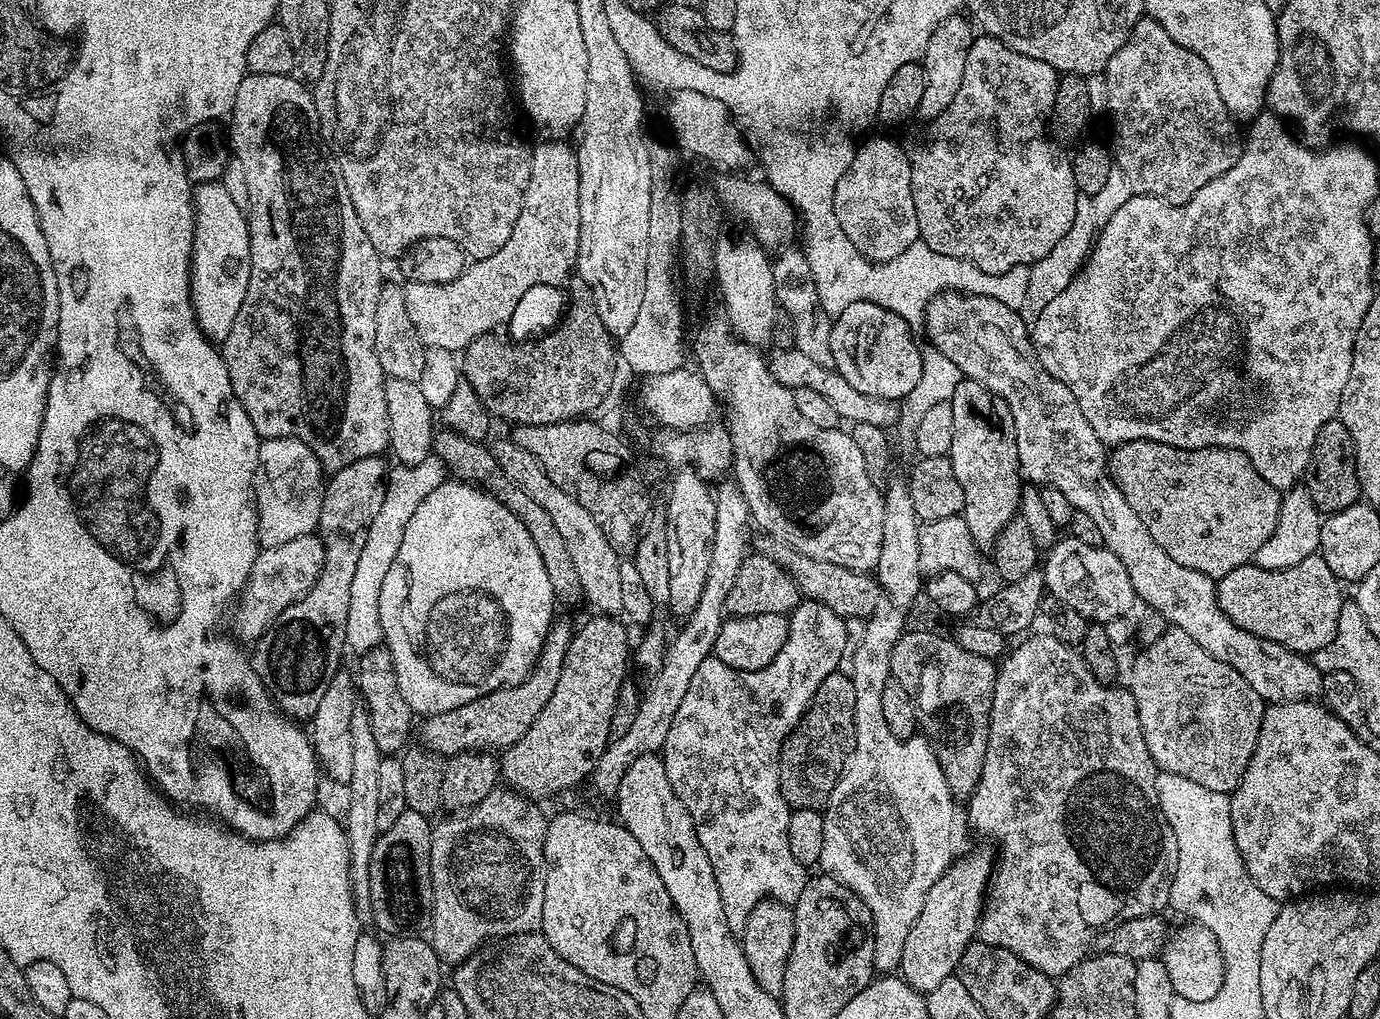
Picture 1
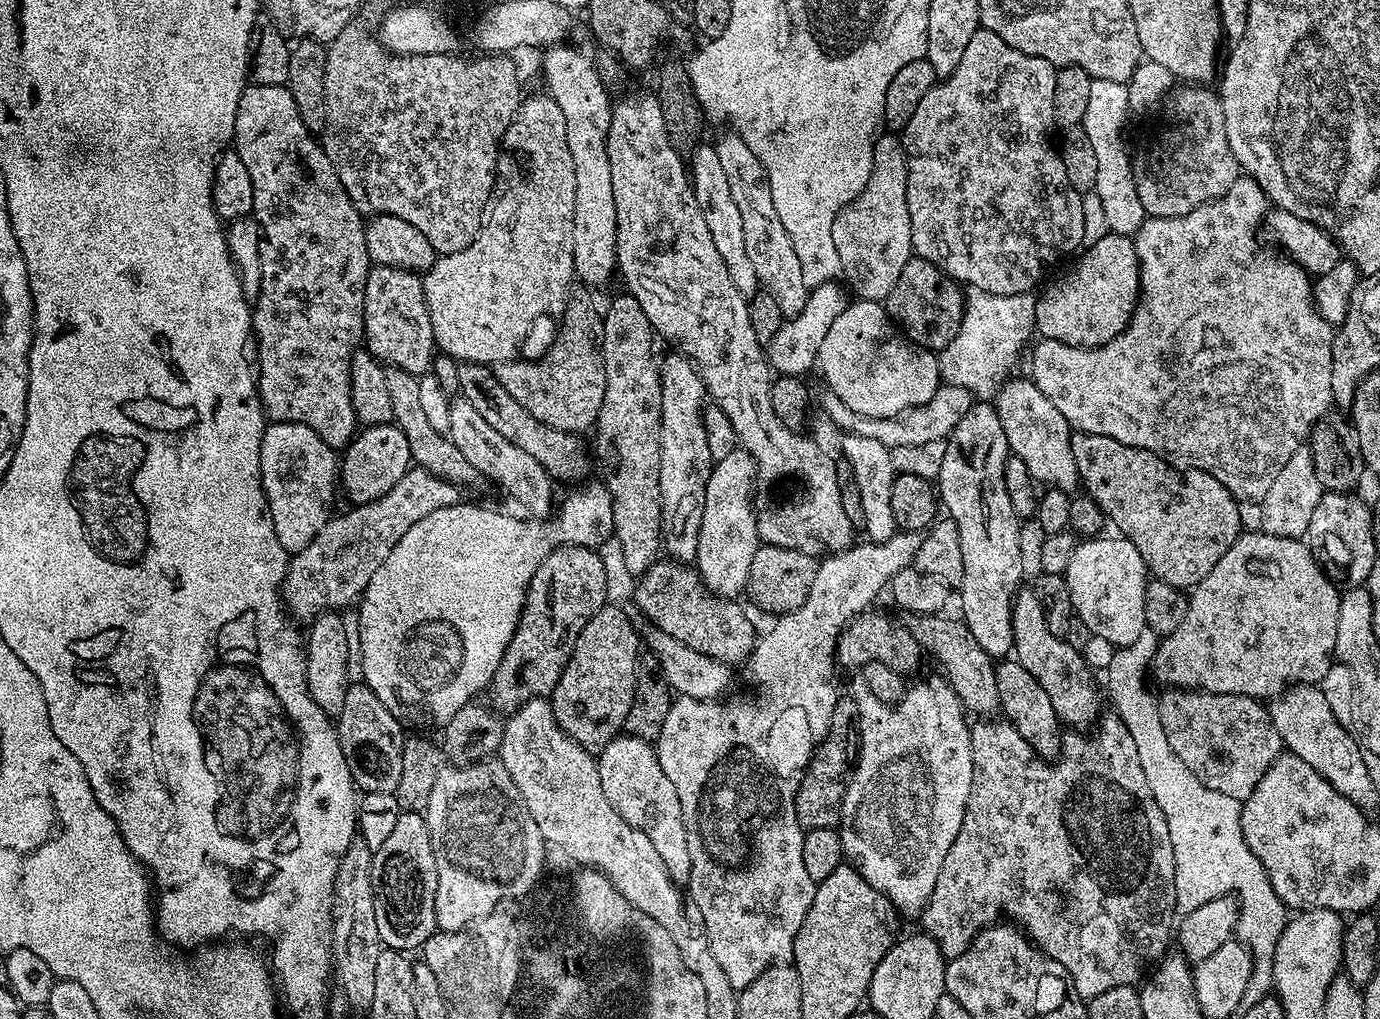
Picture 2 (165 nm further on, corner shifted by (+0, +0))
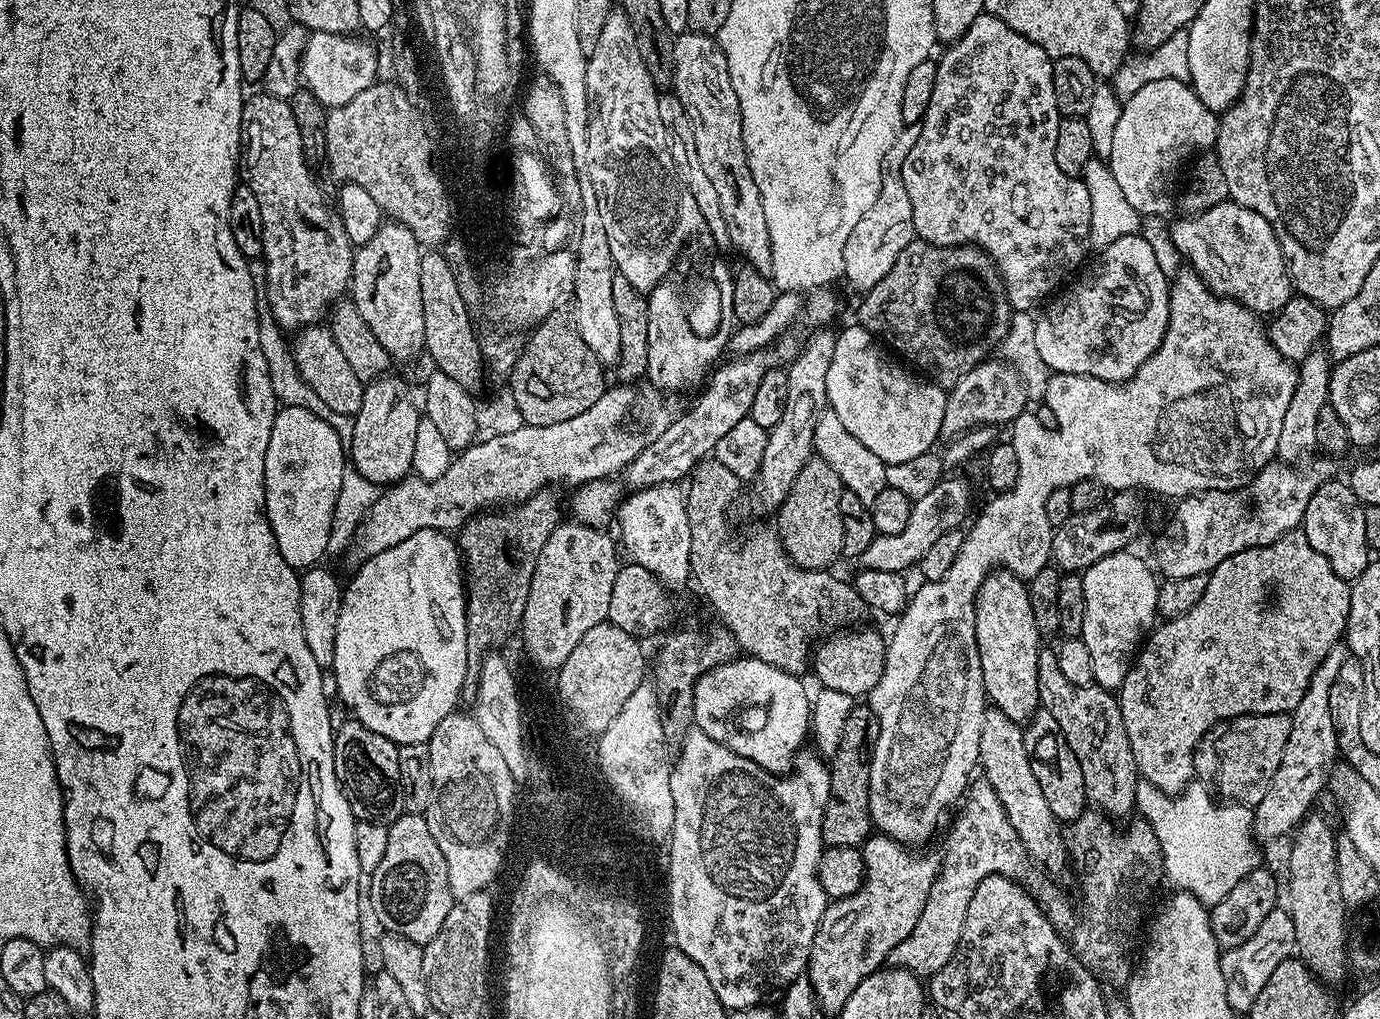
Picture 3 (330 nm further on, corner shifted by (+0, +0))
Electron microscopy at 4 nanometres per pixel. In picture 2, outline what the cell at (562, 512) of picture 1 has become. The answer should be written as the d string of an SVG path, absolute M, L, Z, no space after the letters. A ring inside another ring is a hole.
M461 396L453 397L450 406L450 426L447 435L466 458L466 462L478 469L485 479L488 477L498 482L527 511L525 513L529 517L543 519L542 516L554 506L554 482L548 471L526 450L521 450L512 442L506 441L498 430L491 429L491 425L483 420L482 414L474 409L468 399Z

